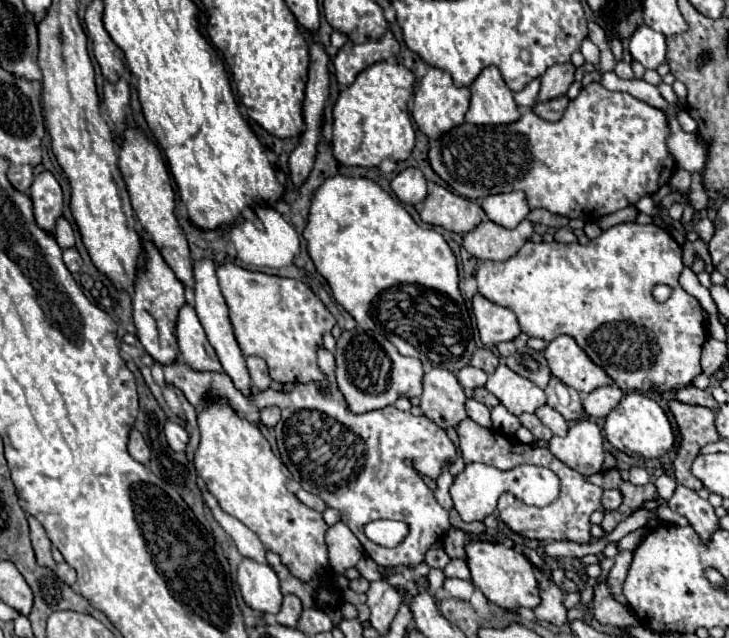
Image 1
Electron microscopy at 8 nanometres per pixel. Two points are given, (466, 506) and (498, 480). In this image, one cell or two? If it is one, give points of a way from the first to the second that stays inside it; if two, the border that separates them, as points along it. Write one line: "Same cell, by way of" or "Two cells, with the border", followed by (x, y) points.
Same cell, by way of (482, 496)

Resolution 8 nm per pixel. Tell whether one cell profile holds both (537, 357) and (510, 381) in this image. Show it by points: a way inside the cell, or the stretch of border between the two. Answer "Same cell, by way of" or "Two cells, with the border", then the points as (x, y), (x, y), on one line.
Two cells, with the border (504, 360), (505, 365), (509, 369), (518, 373), (521, 377), (533, 381), (537, 387), (544, 390)

